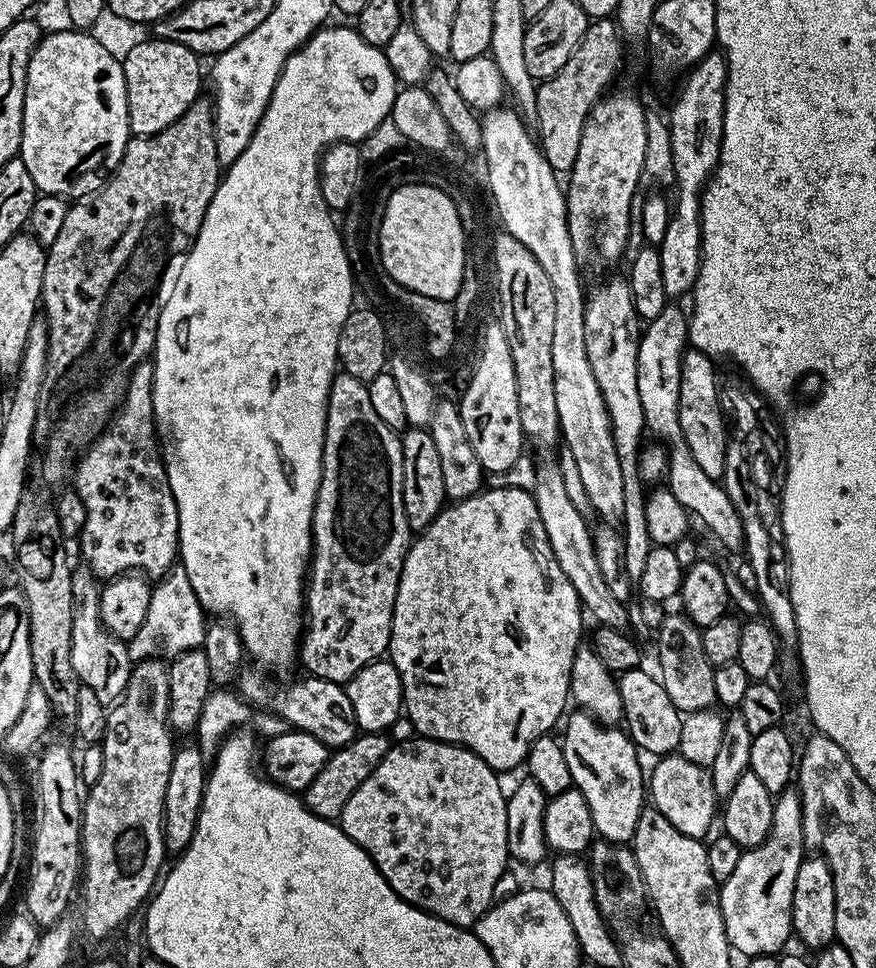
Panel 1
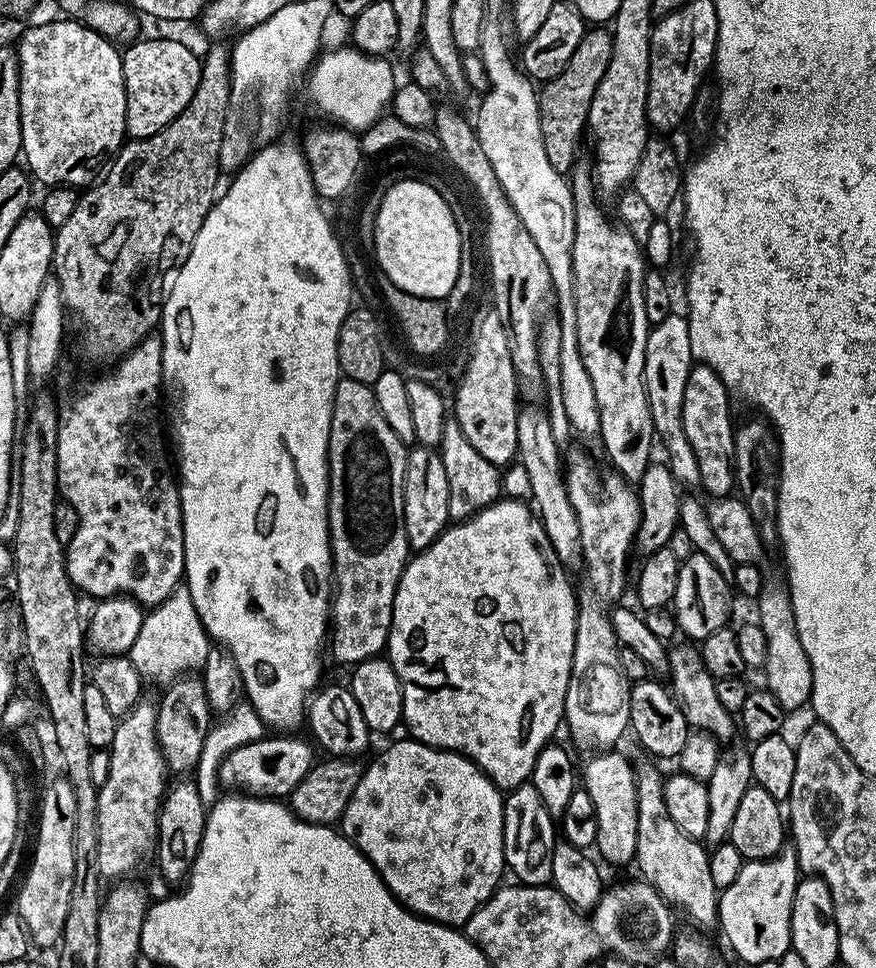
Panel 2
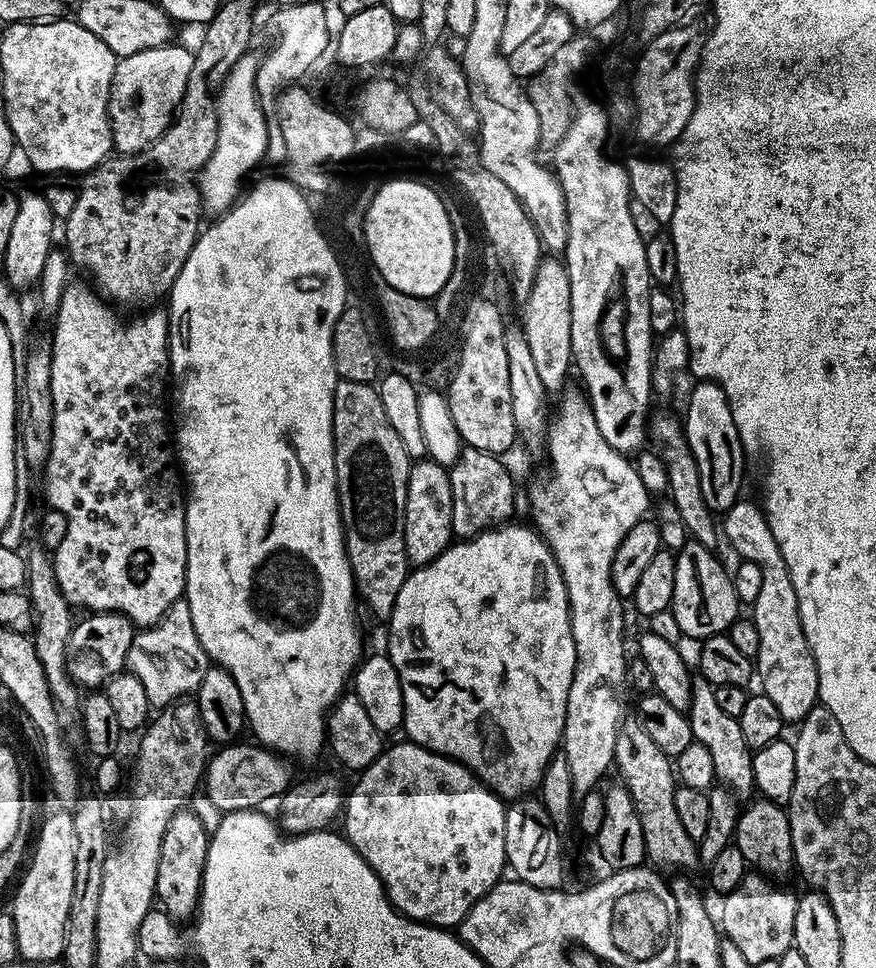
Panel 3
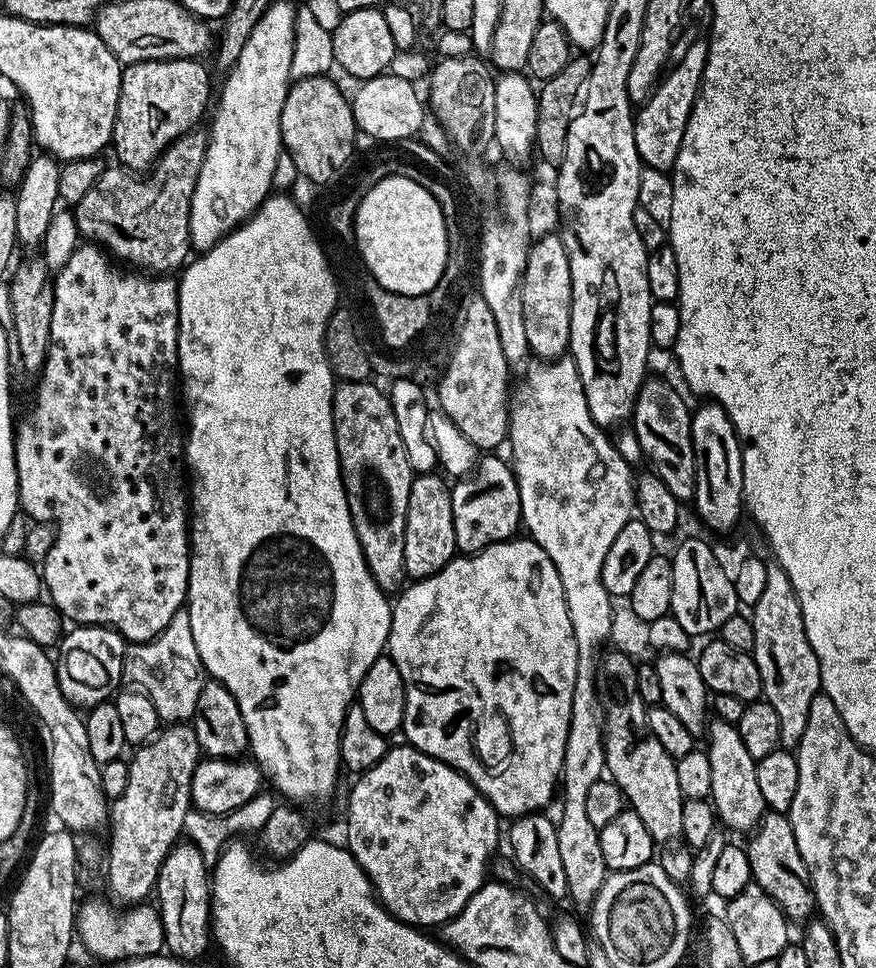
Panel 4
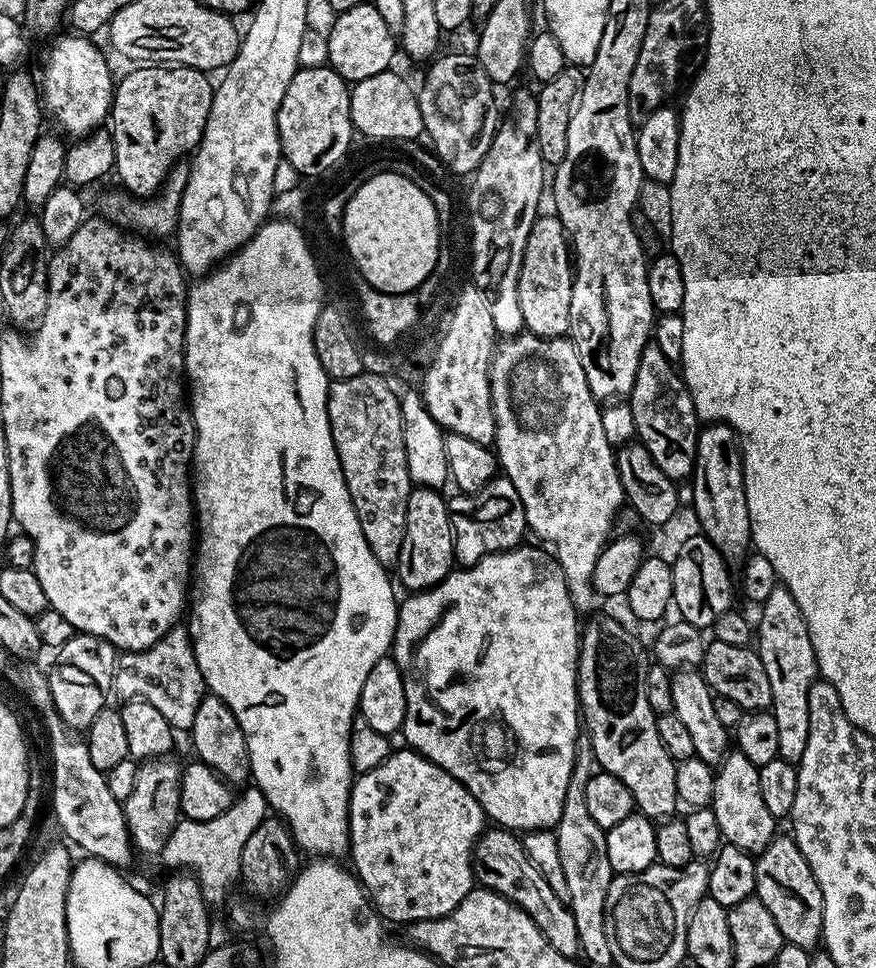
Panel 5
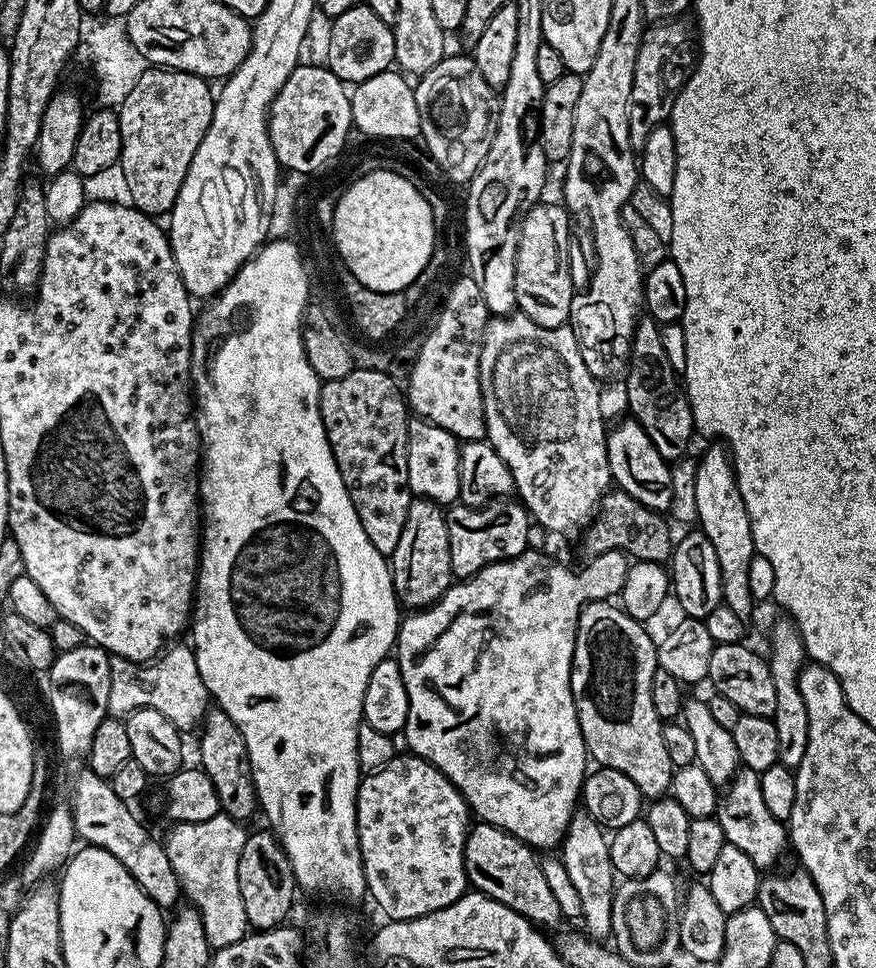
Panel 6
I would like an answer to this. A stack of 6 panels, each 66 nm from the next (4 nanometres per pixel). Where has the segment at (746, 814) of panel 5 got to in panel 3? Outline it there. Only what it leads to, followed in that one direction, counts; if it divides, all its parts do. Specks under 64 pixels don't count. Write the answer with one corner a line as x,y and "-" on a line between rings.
703,678
692,681
692,697
686,709
690,722
690,730
695,743
706,746
710,750
710,758
714,761
714,774
723,787
731,790
737,797
751,797
756,783
754,782
754,766
752,765
753,749
746,746
746,738
742,735
739,719
725,714
714,698
714,687

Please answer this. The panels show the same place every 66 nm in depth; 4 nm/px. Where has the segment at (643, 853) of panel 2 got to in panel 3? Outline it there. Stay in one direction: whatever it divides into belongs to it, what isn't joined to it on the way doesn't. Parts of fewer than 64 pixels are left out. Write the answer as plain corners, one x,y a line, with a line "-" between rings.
639,722
621,727
616,739
615,771
620,771
623,787
627,788
636,803
638,822
642,822
644,835
645,857
657,869
678,868
674,870
688,870
698,864
697,841
682,830
682,822
678,819
678,810
674,807
674,794
678,781
674,771
673,761
658,746
654,746
654,738
646,734
646,730

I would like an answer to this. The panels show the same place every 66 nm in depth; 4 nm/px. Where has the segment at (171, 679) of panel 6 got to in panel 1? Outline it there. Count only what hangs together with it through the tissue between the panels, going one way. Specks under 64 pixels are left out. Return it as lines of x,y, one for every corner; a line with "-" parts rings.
173,566
165,576
155,581
145,621
134,638
127,641
128,653
133,661
139,662
159,656
171,658
189,652
203,645
205,627
206,613
198,602
198,594
194,594
194,586
190,586
186,570
182,566

